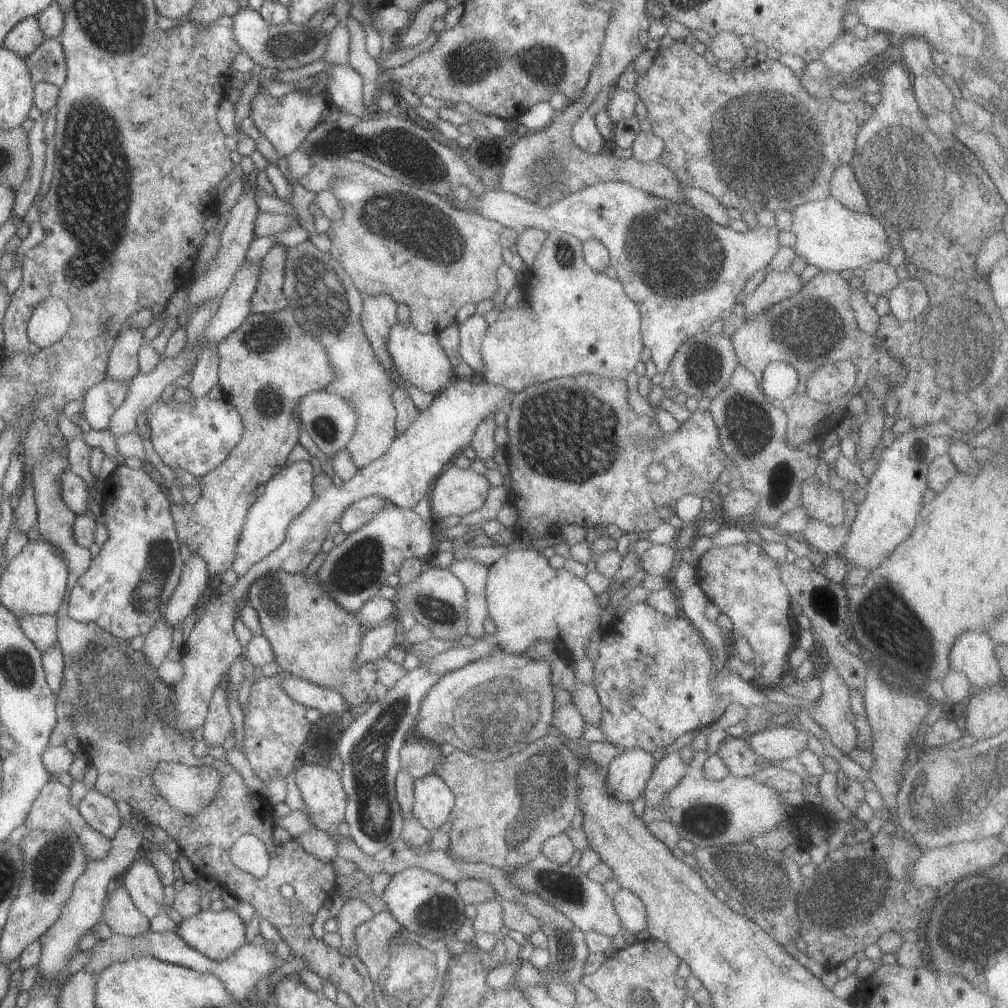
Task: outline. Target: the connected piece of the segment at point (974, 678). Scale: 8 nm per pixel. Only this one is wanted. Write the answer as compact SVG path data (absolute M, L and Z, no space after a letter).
M975 630L957 636L948 654L951 670L962 672L973 690L1003 683L994 657L995 642Z

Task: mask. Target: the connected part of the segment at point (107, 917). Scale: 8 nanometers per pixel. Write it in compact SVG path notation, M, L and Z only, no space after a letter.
M118 881L102 904L100 920L116 935L136 937L148 930L148 920L132 903L127 891Z

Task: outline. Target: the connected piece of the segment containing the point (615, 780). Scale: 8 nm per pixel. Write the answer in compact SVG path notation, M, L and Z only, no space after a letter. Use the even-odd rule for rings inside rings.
M639 747L624 749L604 770L604 790L617 800L631 803L646 785L655 760Z

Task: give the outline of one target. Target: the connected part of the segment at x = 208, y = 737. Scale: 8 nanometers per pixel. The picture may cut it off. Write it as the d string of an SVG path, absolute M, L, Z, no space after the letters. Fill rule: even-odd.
M224 678L213 690L204 718L202 740L206 747L221 746L232 733L231 717L226 707L227 679Z

